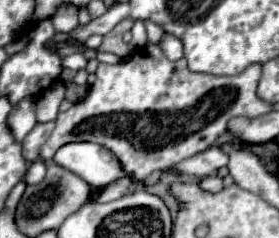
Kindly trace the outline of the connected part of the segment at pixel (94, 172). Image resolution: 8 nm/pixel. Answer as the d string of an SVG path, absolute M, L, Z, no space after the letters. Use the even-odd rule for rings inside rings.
M89 141L61 145L53 161L83 177L93 189L105 189L115 179L125 175L117 157L109 149Z

